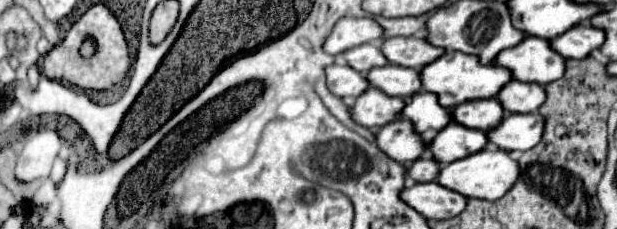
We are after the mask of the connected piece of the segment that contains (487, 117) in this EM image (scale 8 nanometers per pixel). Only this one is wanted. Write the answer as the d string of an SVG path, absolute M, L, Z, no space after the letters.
M497 99L491 101L467 101L459 109L451 109L451 119L463 127L487 131L495 127L503 117L503 107Z

